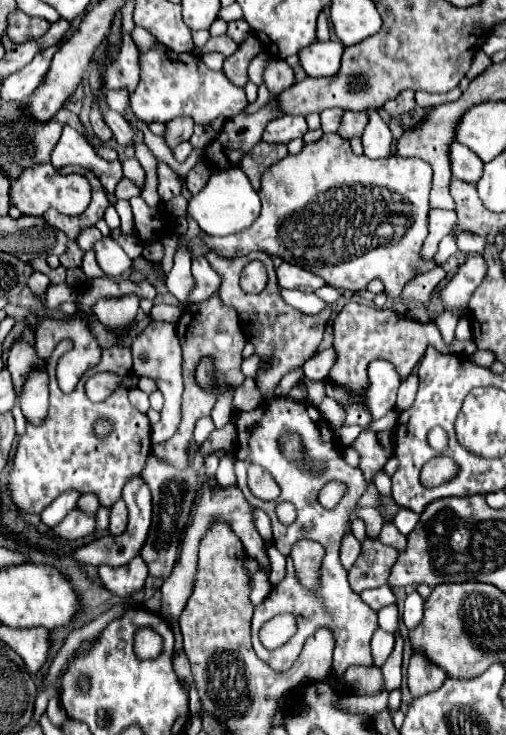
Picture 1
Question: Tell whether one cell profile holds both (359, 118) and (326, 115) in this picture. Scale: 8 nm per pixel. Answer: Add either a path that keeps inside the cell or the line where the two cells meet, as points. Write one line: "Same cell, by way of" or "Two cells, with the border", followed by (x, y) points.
Two cells, with the border (338, 133), (340, 119), (344, 111)

